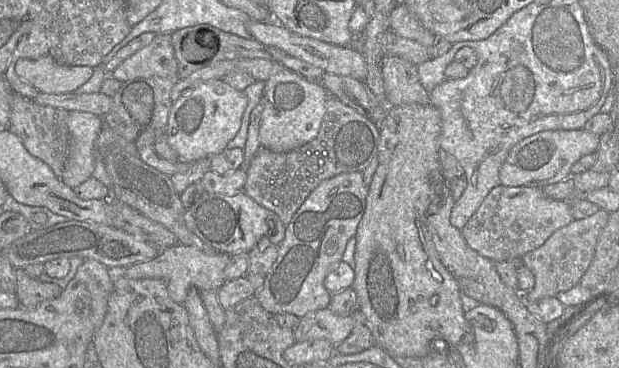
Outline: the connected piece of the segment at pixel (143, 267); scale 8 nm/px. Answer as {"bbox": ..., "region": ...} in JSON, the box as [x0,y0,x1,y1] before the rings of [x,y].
{"bbox":[123,244,231,304],"region":[[[177,244],[162,249],[154,259],[137,263],[123,271],[123,275],[131,279],[162,279],[167,282],[170,298],[179,304],[186,300],[190,287],[196,287],[200,292],[205,290],[218,291],[226,282],[225,268],[231,256],[225,253],[206,253],[195,247]]]}

